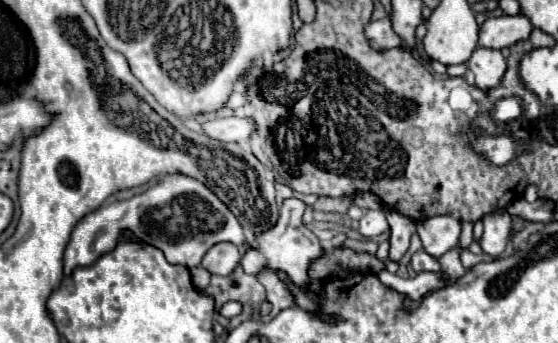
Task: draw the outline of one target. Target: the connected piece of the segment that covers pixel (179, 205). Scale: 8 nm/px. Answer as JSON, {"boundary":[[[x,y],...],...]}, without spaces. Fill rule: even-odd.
{"boundary":[[[164,174],[158,184],[130,200],[116,200],[90,212],[72,232],[70,244],[63,258],[64,276],[74,268],[92,265],[100,256],[114,250],[122,230],[132,230],[140,240],[162,248],[166,260],[172,264],[186,264],[188,268],[200,266],[208,248],[218,242],[244,244],[244,232],[238,218],[228,206],[200,180],[186,174]]]}

